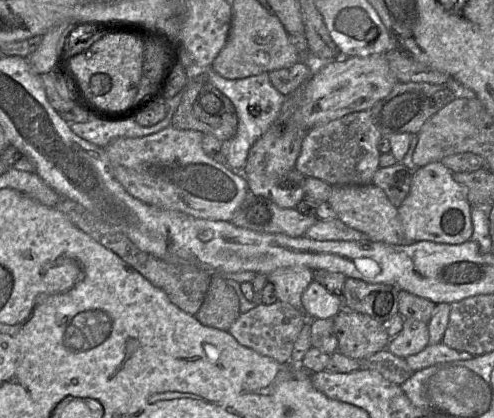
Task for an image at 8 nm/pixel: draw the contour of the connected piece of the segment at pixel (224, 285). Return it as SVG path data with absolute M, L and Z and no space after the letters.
M212 275L195 318L204 326L228 331L240 314L239 298L233 287L221 275Z

